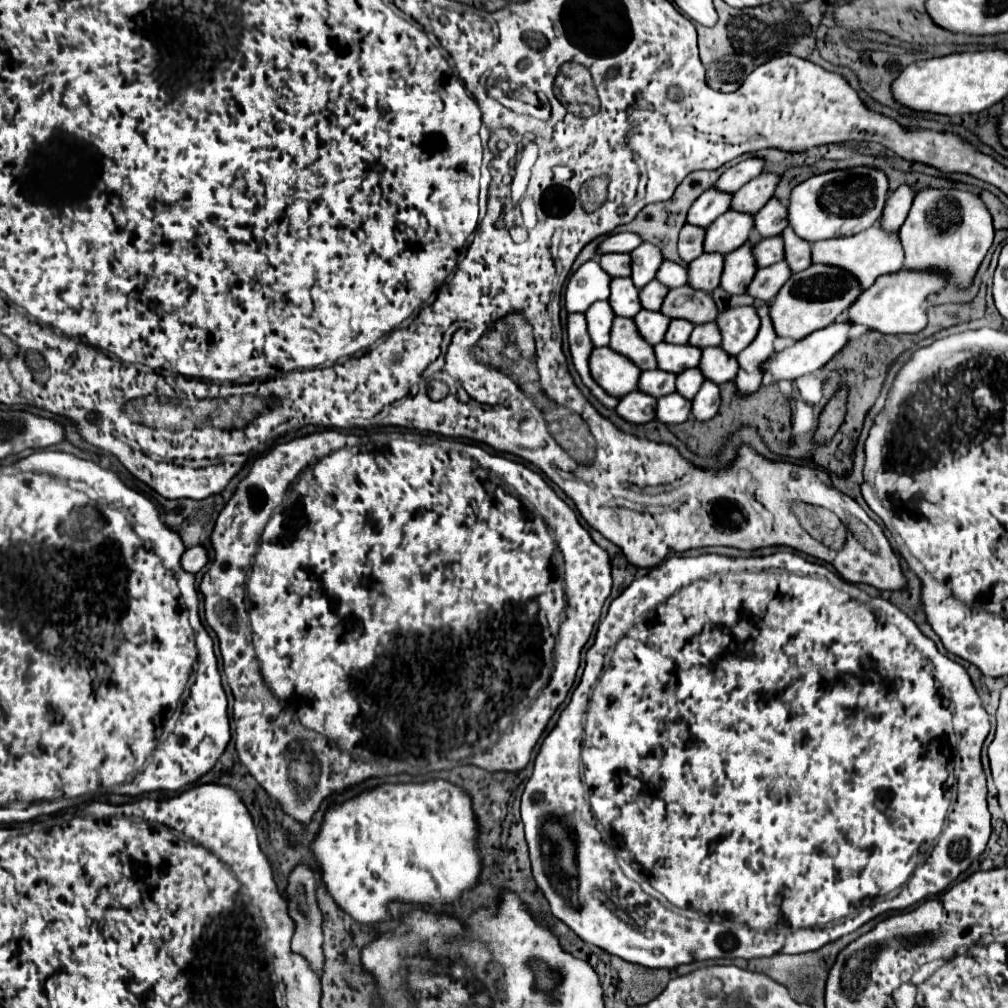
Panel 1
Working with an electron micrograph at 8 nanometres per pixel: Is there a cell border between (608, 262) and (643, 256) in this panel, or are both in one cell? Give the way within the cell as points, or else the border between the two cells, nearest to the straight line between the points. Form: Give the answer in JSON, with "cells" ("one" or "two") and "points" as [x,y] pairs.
{"cells":"two","points":[[630,253],[632,266],[632,274],[630,277]]}

